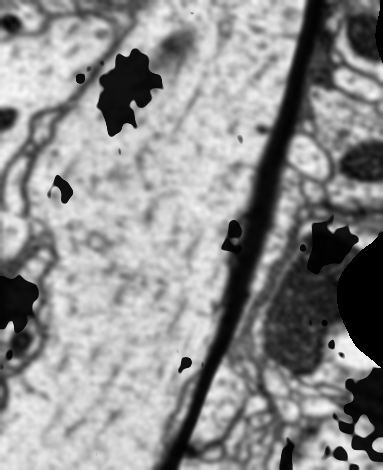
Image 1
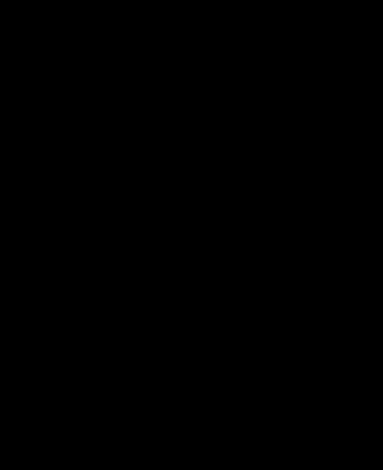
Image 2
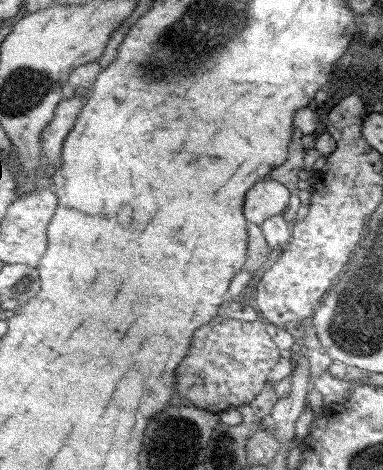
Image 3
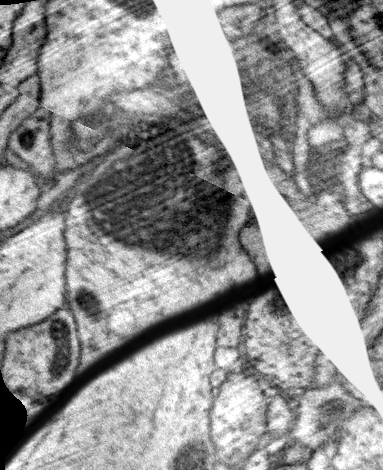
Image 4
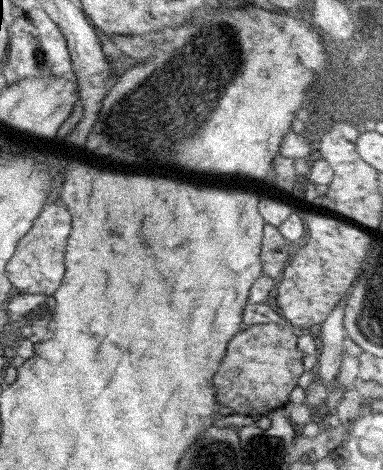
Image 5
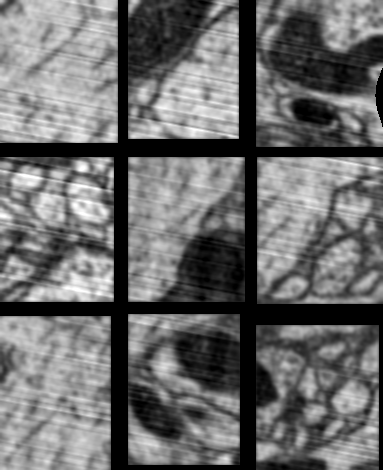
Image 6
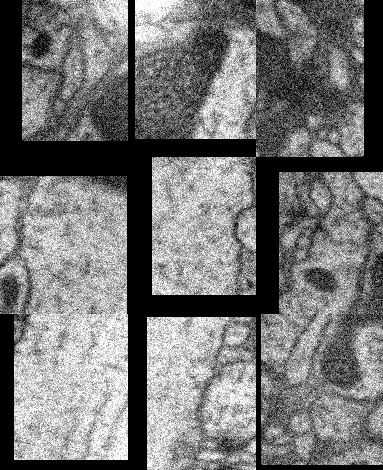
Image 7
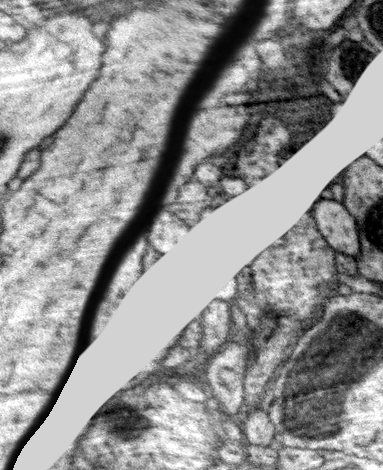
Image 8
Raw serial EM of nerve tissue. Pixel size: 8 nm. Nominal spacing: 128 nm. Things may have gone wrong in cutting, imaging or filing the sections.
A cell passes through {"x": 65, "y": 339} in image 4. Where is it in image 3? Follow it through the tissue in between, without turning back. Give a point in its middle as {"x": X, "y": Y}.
{"x": 23, "y": 239}

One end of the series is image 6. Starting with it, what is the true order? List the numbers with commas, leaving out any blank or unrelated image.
6, 8, 1, 3, 5, 7, 4

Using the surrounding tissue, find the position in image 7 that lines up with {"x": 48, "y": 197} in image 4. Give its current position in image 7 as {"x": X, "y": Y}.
{"x": 54, "y": 113}

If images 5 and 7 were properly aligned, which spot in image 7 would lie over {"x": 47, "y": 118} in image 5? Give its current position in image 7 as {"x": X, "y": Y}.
{"x": 46, "y": 88}

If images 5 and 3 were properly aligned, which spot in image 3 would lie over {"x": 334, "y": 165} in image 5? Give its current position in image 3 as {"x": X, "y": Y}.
{"x": 340, "y": 142}

